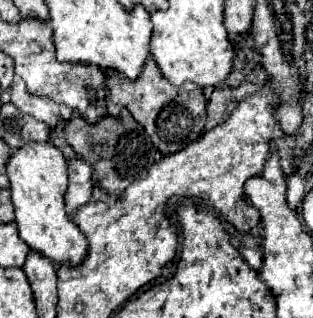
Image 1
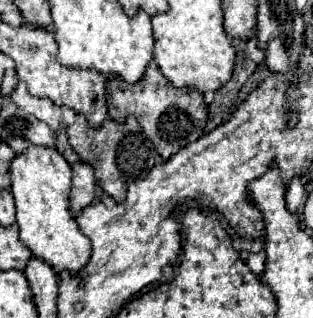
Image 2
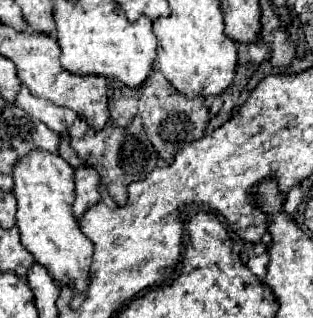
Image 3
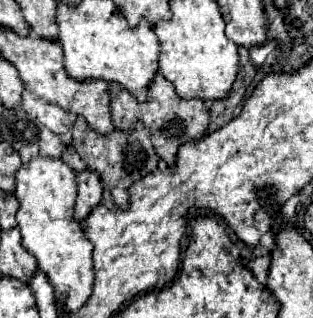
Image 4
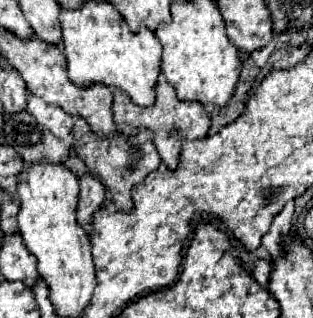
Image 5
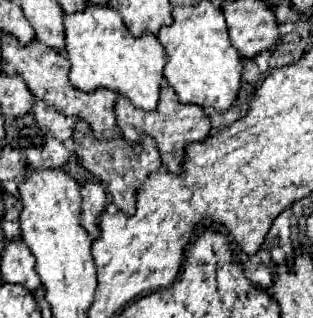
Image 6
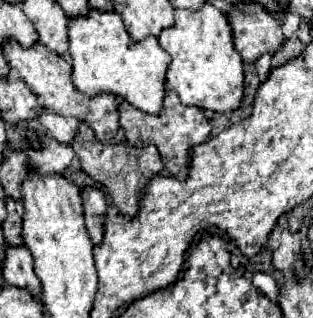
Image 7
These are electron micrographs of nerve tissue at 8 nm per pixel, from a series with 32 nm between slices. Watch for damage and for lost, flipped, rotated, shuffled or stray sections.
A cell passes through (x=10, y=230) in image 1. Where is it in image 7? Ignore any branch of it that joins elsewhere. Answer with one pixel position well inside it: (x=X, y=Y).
(x=18, y=269)

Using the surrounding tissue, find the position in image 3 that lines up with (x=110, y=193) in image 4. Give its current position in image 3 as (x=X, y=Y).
(x=110, y=193)

